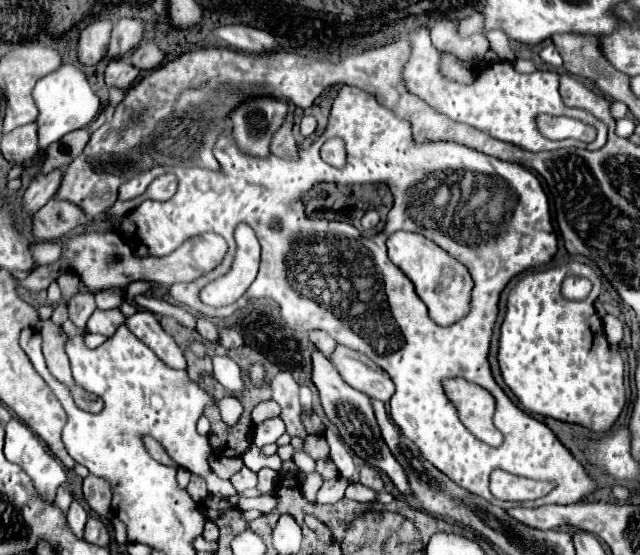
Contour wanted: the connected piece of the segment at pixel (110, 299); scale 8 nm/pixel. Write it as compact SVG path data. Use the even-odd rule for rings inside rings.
M98 291L94 293L96 309L114 309L124 301L122 291Z

